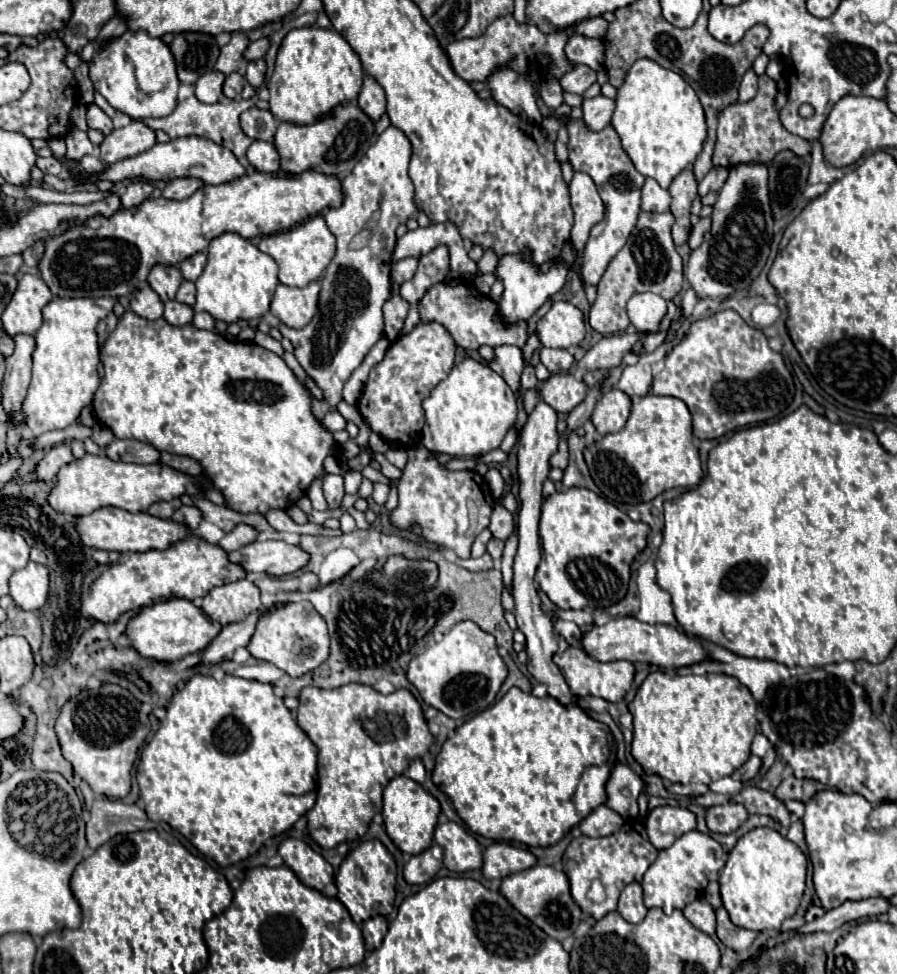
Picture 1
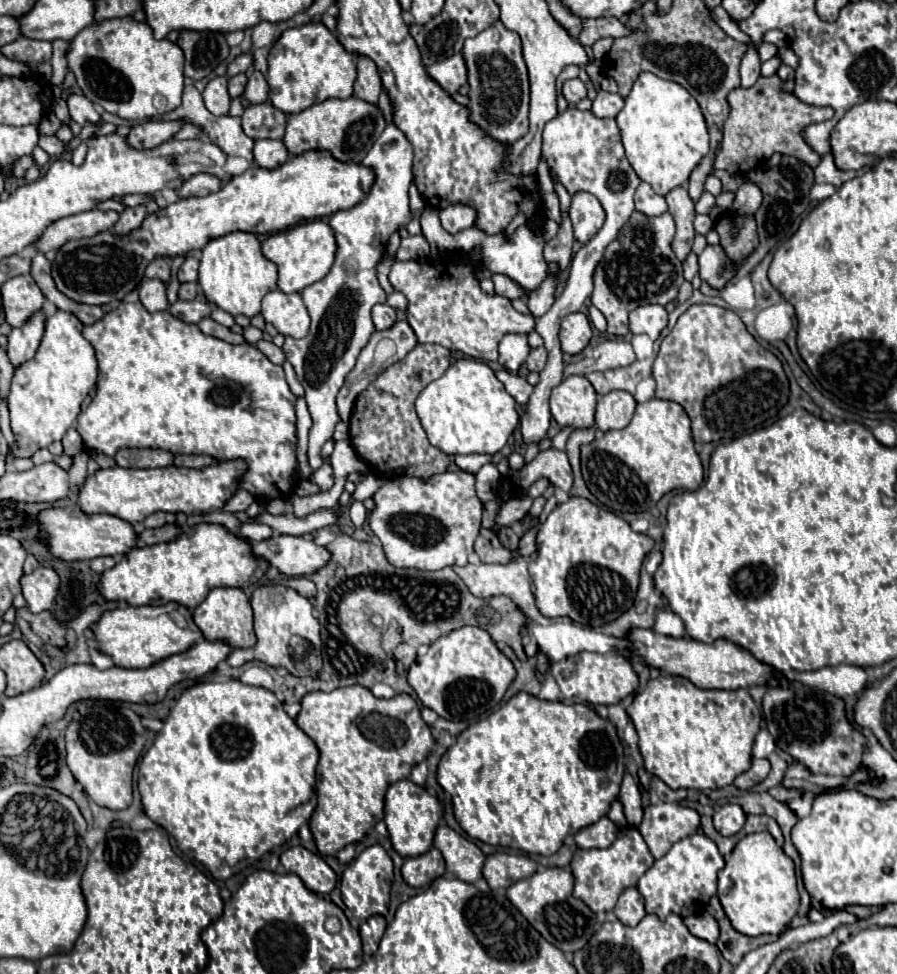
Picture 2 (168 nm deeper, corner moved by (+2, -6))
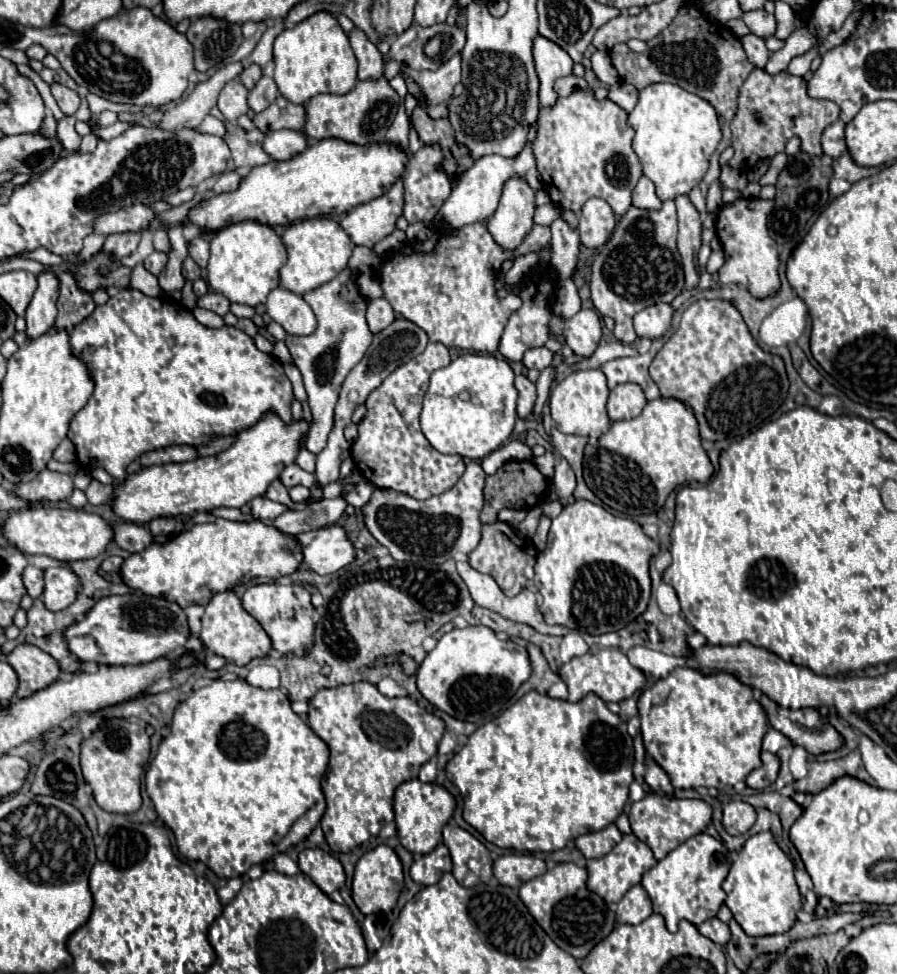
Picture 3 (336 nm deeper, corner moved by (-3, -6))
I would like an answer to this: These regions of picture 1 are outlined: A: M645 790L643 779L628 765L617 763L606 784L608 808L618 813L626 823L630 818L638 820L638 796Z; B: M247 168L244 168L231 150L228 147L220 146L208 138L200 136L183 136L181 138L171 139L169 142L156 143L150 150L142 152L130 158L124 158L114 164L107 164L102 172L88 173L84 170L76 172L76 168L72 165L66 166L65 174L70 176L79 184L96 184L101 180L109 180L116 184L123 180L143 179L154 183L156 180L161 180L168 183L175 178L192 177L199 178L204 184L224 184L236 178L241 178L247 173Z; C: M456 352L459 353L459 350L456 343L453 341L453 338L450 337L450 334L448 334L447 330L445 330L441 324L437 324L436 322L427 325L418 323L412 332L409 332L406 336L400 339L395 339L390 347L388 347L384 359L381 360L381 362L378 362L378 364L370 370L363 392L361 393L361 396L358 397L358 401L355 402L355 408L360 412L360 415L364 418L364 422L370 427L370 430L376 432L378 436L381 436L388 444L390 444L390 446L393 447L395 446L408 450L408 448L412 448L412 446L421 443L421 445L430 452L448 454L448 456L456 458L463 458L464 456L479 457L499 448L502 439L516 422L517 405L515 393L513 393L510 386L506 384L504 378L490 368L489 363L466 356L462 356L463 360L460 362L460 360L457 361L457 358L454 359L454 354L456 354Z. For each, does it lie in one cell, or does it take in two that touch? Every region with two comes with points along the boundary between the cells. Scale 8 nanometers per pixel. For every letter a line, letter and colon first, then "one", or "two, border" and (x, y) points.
A: one
B: one
C: two, border (456, 360), (447, 376), (421, 402), (425, 423), (421, 429), (419, 442)

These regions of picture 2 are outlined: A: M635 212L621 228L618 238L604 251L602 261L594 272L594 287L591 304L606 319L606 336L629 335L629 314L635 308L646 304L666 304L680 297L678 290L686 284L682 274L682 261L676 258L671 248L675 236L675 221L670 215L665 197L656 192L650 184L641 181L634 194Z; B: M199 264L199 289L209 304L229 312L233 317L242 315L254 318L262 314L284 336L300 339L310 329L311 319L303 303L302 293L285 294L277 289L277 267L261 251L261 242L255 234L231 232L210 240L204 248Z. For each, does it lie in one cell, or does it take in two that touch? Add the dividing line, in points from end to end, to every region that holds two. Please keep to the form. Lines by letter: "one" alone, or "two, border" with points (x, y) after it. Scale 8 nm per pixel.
A: two, border (635, 211), (637, 210), (650, 217), (668, 211)
B: two, border (277, 289), (272, 289), (261, 300), (261, 313)

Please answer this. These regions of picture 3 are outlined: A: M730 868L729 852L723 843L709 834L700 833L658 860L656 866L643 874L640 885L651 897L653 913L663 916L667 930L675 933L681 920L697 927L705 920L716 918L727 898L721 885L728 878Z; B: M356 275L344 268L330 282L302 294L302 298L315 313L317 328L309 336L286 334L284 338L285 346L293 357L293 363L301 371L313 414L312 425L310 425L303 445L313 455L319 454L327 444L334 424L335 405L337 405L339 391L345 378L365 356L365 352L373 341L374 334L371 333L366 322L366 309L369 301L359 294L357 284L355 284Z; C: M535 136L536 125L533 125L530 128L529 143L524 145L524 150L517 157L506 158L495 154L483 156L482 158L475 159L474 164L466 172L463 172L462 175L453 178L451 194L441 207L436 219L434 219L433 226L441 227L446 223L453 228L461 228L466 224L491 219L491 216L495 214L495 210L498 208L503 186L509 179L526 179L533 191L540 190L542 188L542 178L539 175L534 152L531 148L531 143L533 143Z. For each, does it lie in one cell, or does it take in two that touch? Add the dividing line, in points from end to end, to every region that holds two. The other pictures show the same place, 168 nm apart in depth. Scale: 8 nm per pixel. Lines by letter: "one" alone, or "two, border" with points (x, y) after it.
A: one
B: one
C: one

